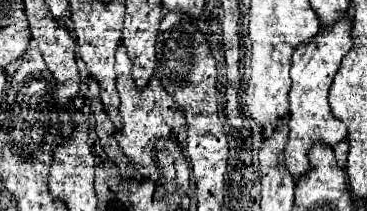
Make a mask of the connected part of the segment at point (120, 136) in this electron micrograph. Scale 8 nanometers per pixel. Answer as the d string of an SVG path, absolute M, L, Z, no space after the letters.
M119 44L117 48L117 90L119 90L119 116L121 116L121 130L117 132L117 142L121 146L121 150L125 152L125 156L133 162L133 166L137 168L137 172L153 182L157 182L159 174L157 174L157 164L155 164L155 144L161 138L169 138L169 136L177 136L179 128L185 124L185 116L183 112L177 108L177 104L173 104L173 96L169 96L159 80L159 76L155 74L145 88L137 88L135 80L131 76L131 60L123 48L123 44Z

